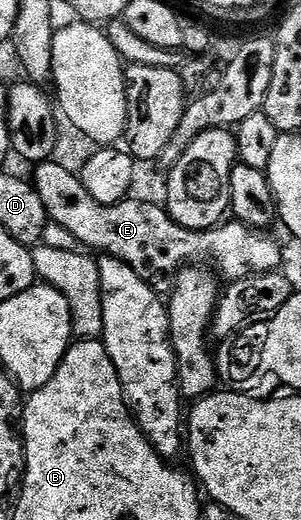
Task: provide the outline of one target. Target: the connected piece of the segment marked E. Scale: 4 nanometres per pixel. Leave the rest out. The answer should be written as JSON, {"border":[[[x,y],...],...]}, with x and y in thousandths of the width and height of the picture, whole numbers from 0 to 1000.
{"border":[[[189,306],[140,310],[113,325],[123,327],[103,335],[103,346],[130,367],[130,383],[143,383],[143,398],[173,431],[223,437],[223,444],[249,452],[259,473],[286,481],[326,479],[326,488],[409,498],[409,506],[442,515],[449,529],[512,552],[532,550],[532,540],[558,542],[631,506],[691,506],[738,535],[748,531],[751,542],[937,515],[934,479],[914,458],[890,456],[897,450],[884,442],[841,440],[784,421],[751,423],[704,440],[611,440],[578,429],[532,392],[419,383],[379,394],[346,394],[302,383],[266,338],[199,317]]]}

